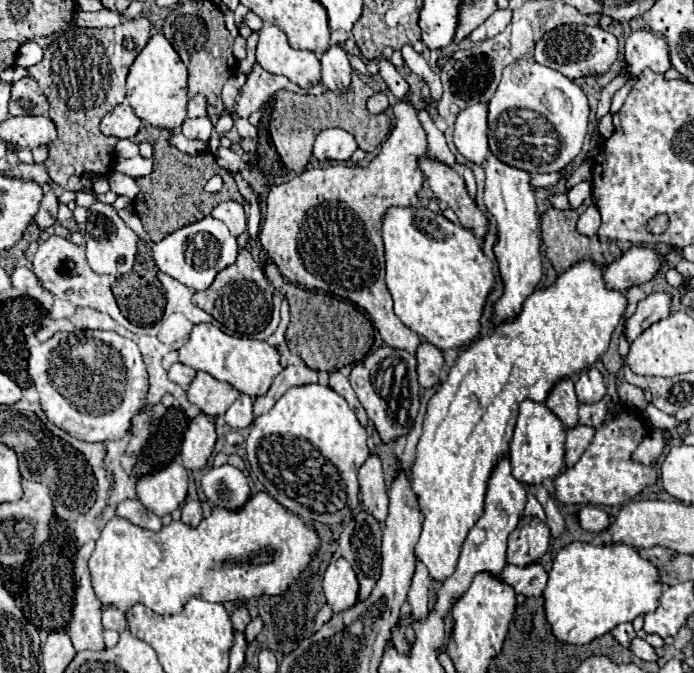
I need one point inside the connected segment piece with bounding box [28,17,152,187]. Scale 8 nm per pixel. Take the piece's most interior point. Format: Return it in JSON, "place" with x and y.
{"place":[83,73]}

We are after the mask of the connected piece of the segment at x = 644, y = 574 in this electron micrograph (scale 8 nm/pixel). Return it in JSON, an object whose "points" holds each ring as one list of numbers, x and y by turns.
{"points":[[576,541,560,549,554,559,544,591,544,609,560,641,584,645,620,623,630,623,636,617,652,613,660,605,660,595,660,573,650,561,640,557,636,547]]}

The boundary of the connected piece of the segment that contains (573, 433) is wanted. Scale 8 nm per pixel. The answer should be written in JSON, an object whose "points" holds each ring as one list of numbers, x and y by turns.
{"points":[[576,425,574,429,568,429,568,439,566,439,566,469,570,469,586,451,594,437,594,429,586,425]]}

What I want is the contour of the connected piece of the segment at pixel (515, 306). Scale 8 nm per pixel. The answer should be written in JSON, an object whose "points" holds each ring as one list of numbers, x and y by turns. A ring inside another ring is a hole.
{"points":[[496,157,486,159,486,189,484,189,486,209,498,223,498,243,494,253,498,257,500,277,504,281,504,295,494,305,496,323,512,319,520,309,526,297,536,289,542,277,542,259,540,259,540,229,538,213,534,203,534,189,530,185,530,175,496,161]]}

